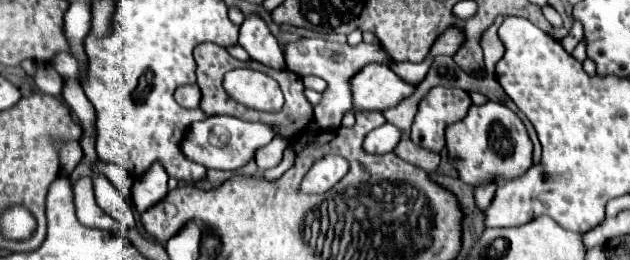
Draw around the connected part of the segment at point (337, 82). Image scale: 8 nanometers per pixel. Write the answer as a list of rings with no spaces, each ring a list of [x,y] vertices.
[[[323,36],[316,38],[302,38],[296,43],[288,43],[284,47],[284,57],[286,57],[286,67],[290,71],[298,71],[300,75],[316,75],[322,77],[328,87],[324,91],[324,99],[314,107],[314,115],[320,123],[320,129],[336,129],[342,121],[342,117],[354,109],[352,105],[352,87],[348,79],[364,67],[364,63],[388,63],[390,55],[384,53],[384,47],[380,45],[370,45],[370,43],[358,43],[350,47],[348,43],[334,43]]]

